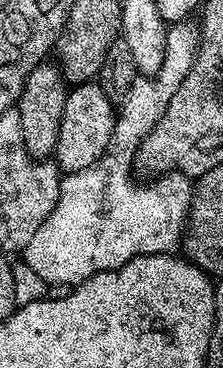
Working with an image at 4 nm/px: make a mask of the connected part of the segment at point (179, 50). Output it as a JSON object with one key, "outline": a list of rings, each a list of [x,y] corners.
{"outline":[[[185,19],[182,21],[177,21],[175,23],[169,24],[167,26],[168,34],[166,35],[166,59],[162,59],[162,67],[155,75],[149,79],[147,76],[140,75],[137,76],[136,81],[130,87],[130,91],[126,95],[124,101],[119,102],[118,105],[118,116],[116,122],[114,123],[114,131],[112,132],[112,138],[110,143],[106,147],[104,154],[97,159],[97,161],[90,167],[86,167],[82,171],[74,171],[73,173],[64,173],[59,178],[58,184],[60,190],[58,191],[58,201],[54,203],[54,211],[50,211],[48,218],[42,223],[42,227],[38,227],[38,232],[34,234],[34,239],[30,239],[30,243],[26,243],[26,247],[22,251],[22,258],[26,264],[32,268],[32,273],[36,277],[41,277],[44,281],[49,281],[52,285],[68,285],[64,287],[75,287],[80,285],[82,282],[90,279],[94,275],[98,275],[102,271],[110,271],[111,269],[117,269],[122,267],[130,259],[135,257],[141,257],[142,255],[154,255],[155,253],[166,253],[171,254],[172,249],[181,244],[182,234],[184,232],[184,227],[188,219],[188,207],[192,202],[192,186],[193,182],[189,178],[185,177],[182,173],[177,173],[175,171],[167,174],[157,176],[149,185],[139,185],[138,182],[132,181],[132,169],[136,165],[136,152],[140,149],[140,144],[146,139],[146,135],[150,135],[150,131],[155,127],[162,115],[166,111],[166,107],[170,103],[170,99],[174,99],[174,91],[178,91],[178,87],[182,83],[182,79],[186,79],[186,75],[190,75],[190,67],[194,63],[196,54],[198,52],[198,29],[194,24],[191,25],[191,20]]]}

